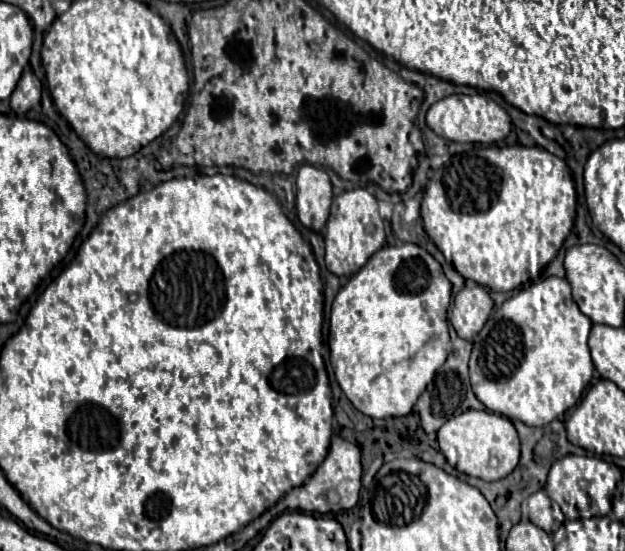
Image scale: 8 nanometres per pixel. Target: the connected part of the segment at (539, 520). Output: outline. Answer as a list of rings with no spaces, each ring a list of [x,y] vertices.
[[[539,490],[522,503],[521,519],[533,522],[535,526],[553,534],[564,523],[565,516],[561,508],[545,494],[545,490]]]

